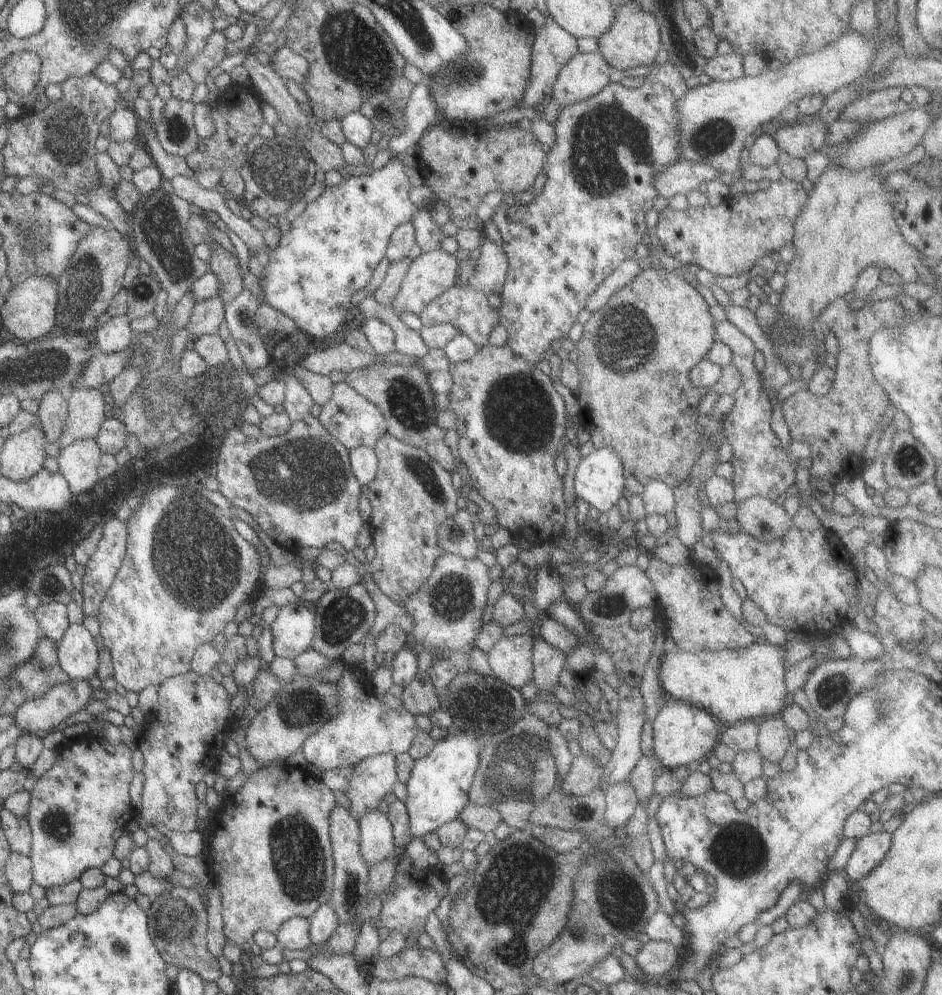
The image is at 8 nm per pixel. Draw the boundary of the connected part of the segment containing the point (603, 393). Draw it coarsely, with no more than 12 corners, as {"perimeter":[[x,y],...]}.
{"perimeter":[[641,268],[574,344],[579,425],[673,487],[722,422],[681,274]]}

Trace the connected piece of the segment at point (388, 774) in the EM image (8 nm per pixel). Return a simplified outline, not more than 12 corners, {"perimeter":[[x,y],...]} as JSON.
{"perimeter":[[391,752],[352,766],[343,794],[359,816],[377,806],[397,782]]}

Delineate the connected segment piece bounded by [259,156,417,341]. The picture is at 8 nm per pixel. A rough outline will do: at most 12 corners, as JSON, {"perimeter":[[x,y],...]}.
{"perimeter":[[400,160],[325,186],[263,258],[273,310],[345,330],[417,205]]}

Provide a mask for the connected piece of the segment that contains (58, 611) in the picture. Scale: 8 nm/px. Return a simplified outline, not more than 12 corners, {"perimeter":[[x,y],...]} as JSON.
{"perimeter":[[40,603],[35,615],[41,637],[57,642],[69,622],[66,605]]}

